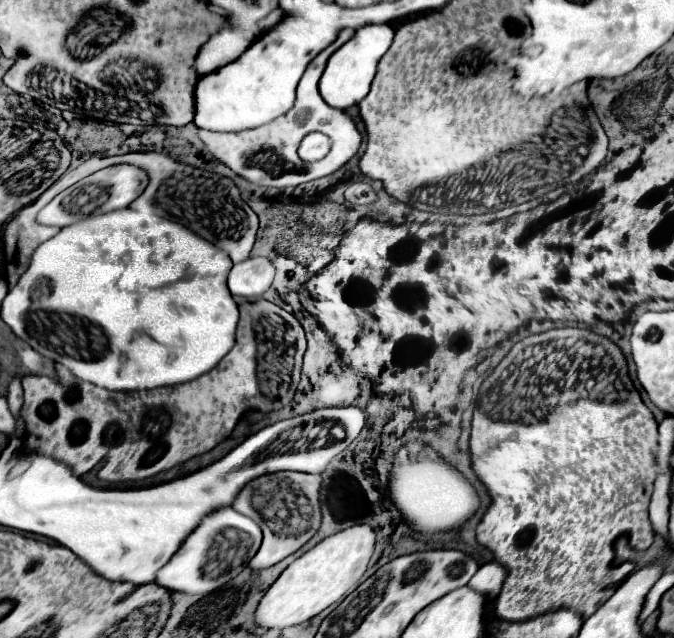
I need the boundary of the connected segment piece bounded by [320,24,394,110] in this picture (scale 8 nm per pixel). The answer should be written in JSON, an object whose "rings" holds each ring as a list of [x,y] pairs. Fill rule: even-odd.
{"rings":[[[366,24],[356,30],[354,38],[348,40],[342,48],[338,48],[326,64],[326,70],[320,78],[320,94],[322,98],[340,110],[356,106],[370,90],[370,82],[376,74],[376,64],[390,48],[394,38],[394,28],[390,24]]]}

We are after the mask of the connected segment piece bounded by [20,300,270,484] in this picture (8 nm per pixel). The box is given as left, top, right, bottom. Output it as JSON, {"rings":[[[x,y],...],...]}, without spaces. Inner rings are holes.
{"rings":[[[266,300],[240,306],[236,346],[214,370],[196,378],[196,382],[122,396],[86,384],[60,364],[56,364],[56,378],[24,378],[24,406],[20,410],[26,424],[24,448],[50,454],[50,458],[72,468],[76,476],[98,468],[98,478],[110,484],[144,480],[212,450],[232,434],[248,408],[270,408],[270,400],[262,396],[256,376],[254,324],[262,314],[266,314]],[[44,402],[50,404],[50,416],[40,412]]]}

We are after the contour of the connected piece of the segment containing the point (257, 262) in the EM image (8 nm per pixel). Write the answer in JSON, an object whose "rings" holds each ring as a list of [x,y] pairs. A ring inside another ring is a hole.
{"rings":[[[248,258],[240,264],[234,264],[228,288],[232,296],[242,298],[260,298],[272,284],[274,264],[268,258]]]}

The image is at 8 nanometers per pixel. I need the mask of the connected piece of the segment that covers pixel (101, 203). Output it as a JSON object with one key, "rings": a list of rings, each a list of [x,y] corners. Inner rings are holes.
{"rings":[[[110,166],[106,170],[100,170],[84,180],[80,180],[78,184],[70,186],[68,190],[60,192],[48,206],[44,206],[38,212],[38,222],[42,226],[58,226],[58,228],[66,228],[74,222],[80,222],[88,216],[100,216],[112,210],[122,210],[128,208],[148,186],[148,174],[136,166]]]}

